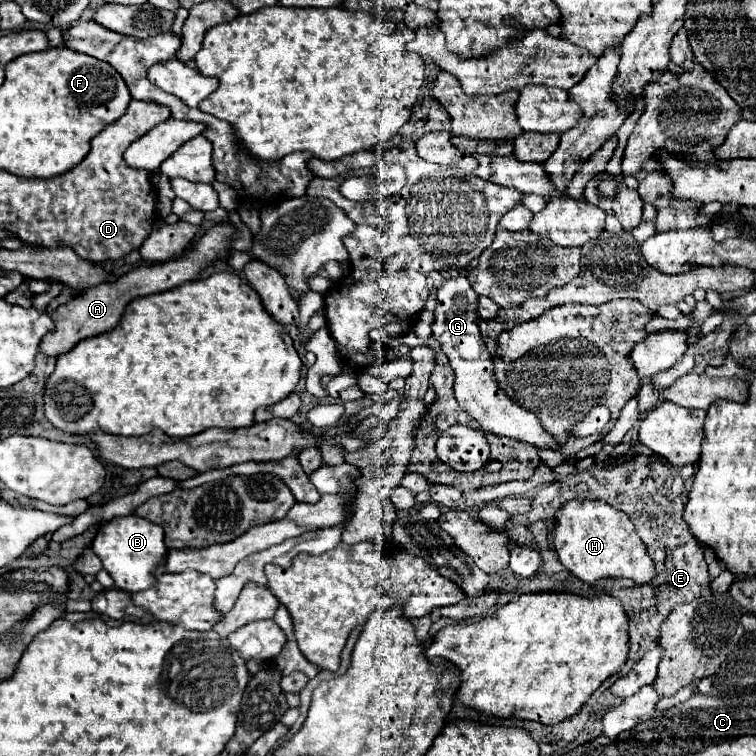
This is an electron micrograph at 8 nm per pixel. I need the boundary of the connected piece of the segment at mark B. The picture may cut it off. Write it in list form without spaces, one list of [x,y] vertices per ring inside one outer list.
[[[126,515],[114,517],[112,521],[100,525],[92,541],[92,551],[100,557],[116,587],[128,593],[136,593],[142,589],[150,589],[150,585],[156,583],[154,571],[158,565],[164,565],[168,547],[164,545],[164,529],[160,525],[150,523],[138,515]]]

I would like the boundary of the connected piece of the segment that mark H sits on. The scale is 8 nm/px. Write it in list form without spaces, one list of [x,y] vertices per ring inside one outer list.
[[[570,501],[558,511],[554,529],[554,549],[560,563],[580,581],[594,585],[600,579],[626,577],[638,585],[656,577],[654,561],[646,553],[646,545],[638,537],[626,513],[604,501]]]

